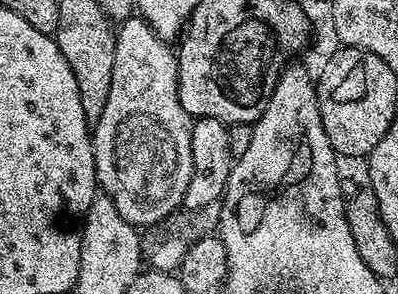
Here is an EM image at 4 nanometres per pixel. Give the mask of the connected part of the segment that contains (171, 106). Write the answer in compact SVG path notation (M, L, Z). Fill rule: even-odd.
M140 16L126 18L120 23L117 30L117 43L114 52L114 67L111 71L111 88L107 95L107 104L104 105L103 114L92 127L93 155L95 156L95 168L97 169L97 185L103 194L109 197L119 210L119 215L136 228L146 228L155 225L167 215L182 209L187 192L187 184L191 184L191 172L193 171L193 157L191 156L191 132L193 131L194 119L179 104L177 95L177 55L174 47L166 39L161 38L153 31Z

